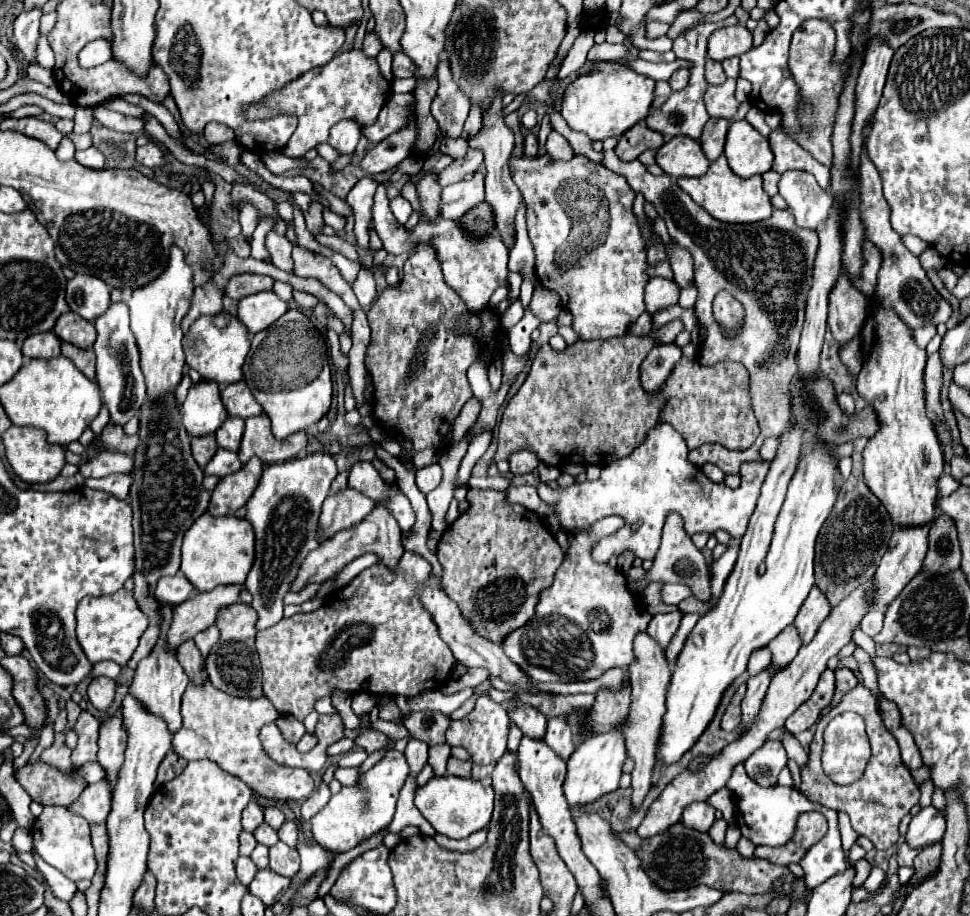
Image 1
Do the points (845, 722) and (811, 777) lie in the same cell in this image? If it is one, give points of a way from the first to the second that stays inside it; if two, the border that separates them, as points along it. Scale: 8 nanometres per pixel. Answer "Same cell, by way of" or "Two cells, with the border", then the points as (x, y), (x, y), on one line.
Two cells, with the border (864, 719), (859, 713), (846, 711), (846, 713), (836, 715), (823, 732), (822, 767), (829, 780), (839, 785)

